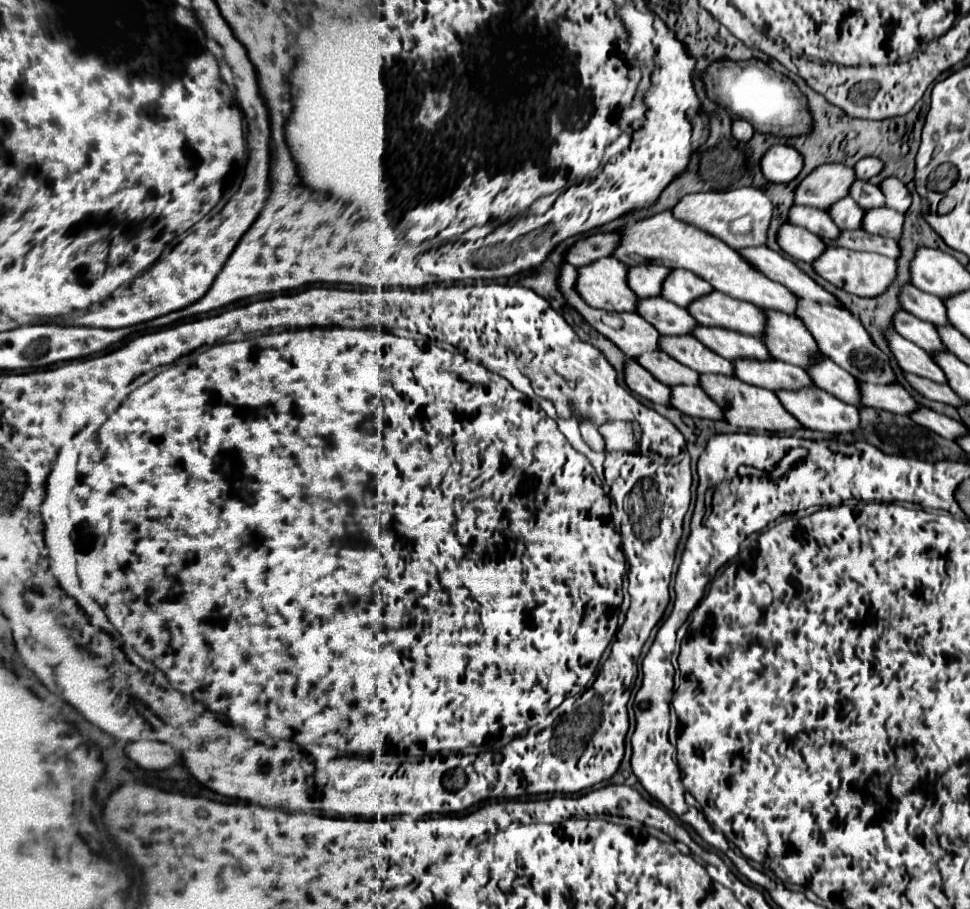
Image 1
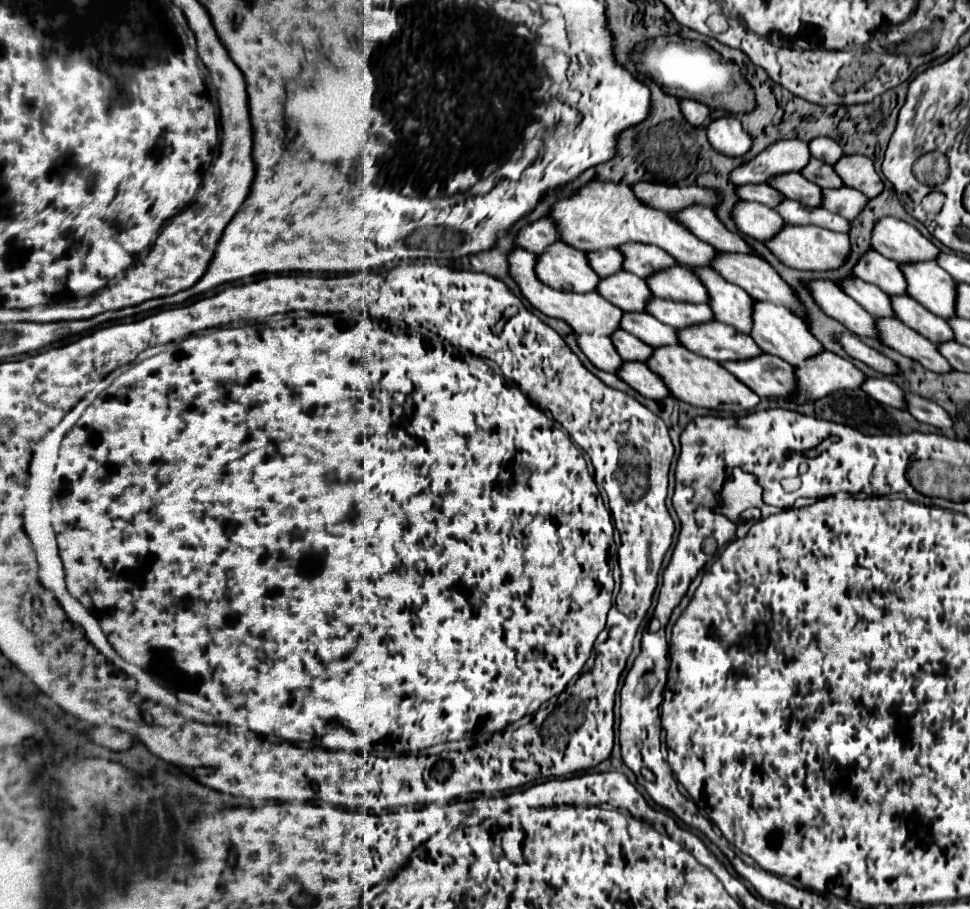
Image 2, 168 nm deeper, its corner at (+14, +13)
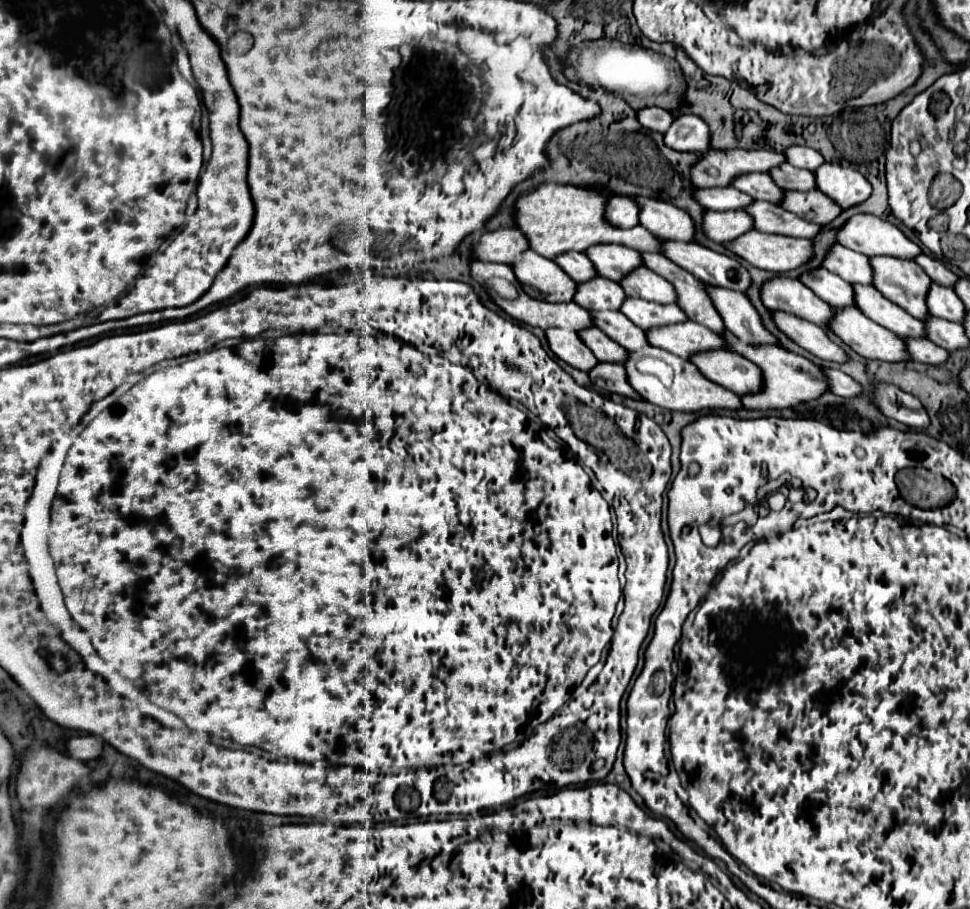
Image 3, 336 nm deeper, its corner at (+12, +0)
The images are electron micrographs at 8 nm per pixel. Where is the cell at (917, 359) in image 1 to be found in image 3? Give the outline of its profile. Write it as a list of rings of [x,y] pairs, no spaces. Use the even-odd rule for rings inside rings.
[[[774,275],[766,279],[760,287],[760,299],[768,309],[788,311],[822,327],[826,327],[828,319],[832,317],[832,307],[828,303],[820,301],[798,279],[790,279],[784,275]]]

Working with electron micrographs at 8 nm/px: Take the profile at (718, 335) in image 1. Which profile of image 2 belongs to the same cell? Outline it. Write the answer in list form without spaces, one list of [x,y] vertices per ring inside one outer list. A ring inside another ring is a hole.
[[[654,298],[654,304],[650,304],[648,314],[680,330],[716,320],[714,312],[706,304],[678,304],[674,300],[658,300],[658,298]]]

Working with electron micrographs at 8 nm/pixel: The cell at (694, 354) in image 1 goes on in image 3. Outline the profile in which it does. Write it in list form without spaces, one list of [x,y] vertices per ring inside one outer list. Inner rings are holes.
[[[588,311],[594,325],[604,331],[612,341],[620,343],[628,351],[642,351],[648,347],[648,341],[644,337],[644,331],[628,317],[624,317],[620,311]]]

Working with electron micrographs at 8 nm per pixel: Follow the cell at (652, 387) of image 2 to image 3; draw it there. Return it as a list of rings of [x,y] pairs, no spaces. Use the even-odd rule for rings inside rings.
[[[600,361],[600,363],[596,363],[596,365],[588,371],[588,377],[590,377],[590,381],[592,381],[596,387],[600,387],[600,389],[604,389],[604,391],[618,393],[618,395],[632,397],[632,399],[640,399],[640,395],[634,393],[634,389],[628,385],[624,367],[618,365],[618,363]]]

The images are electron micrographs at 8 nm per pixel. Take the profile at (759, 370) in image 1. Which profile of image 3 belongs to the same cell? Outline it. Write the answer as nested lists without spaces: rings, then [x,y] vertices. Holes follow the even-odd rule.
[[[682,321],[680,325],[662,325],[646,329],[646,339],[652,347],[666,349],[678,357],[688,359],[692,353],[704,349],[726,349],[724,339],[694,321]]]

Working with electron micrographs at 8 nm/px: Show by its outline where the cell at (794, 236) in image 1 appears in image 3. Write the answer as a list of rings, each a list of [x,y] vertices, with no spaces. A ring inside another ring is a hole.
[[[706,211],[702,215],[702,231],[710,241],[724,243],[752,229],[752,221],[744,211]]]

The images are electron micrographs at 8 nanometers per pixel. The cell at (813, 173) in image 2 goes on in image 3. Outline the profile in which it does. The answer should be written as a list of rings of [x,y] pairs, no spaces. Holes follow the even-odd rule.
[[[788,163],[778,165],[774,169],[768,171],[768,175],[772,177],[772,181],[782,187],[782,189],[798,189],[798,191],[808,191],[808,189],[816,189],[814,177],[810,171],[806,169],[796,169]]]

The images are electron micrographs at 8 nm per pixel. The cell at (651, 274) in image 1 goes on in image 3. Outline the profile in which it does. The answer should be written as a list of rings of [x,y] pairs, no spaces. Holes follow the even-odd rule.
[[[562,253],[552,259],[560,269],[564,269],[566,275],[570,275],[576,283],[588,281],[588,277],[596,277],[596,271],[592,269],[592,263],[582,253]]]

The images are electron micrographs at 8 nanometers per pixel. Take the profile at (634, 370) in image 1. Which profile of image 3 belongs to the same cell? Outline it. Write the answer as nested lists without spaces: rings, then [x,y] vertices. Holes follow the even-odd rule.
[[[546,329],[546,339],[554,355],[568,365],[588,371],[592,365],[596,365],[596,357],[592,357],[592,351],[576,337],[576,333],[566,331],[566,329]]]

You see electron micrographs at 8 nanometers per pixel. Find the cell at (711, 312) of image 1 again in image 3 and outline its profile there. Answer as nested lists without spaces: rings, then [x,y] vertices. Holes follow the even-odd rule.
[[[646,267],[632,269],[628,275],[624,275],[620,279],[620,287],[628,297],[640,297],[656,303],[676,303],[676,293],[672,285],[668,285],[668,281]]]

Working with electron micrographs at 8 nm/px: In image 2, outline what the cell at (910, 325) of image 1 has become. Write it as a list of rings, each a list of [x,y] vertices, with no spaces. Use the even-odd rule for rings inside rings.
[[[852,278],[852,280],[842,280],[840,288],[854,300],[858,300],[858,304],[862,304],[872,316],[876,318],[896,318],[894,310],[892,310],[892,300],[886,292],[882,292],[878,286],[868,284],[860,278]]]

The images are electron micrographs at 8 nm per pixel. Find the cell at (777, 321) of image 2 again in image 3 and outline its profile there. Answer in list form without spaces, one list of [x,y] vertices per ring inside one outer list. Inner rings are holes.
[[[706,285],[706,293],[712,305],[716,305],[716,311],[724,321],[724,327],[736,333],[736,337],[752,343],[764,343],[764,341],[772,341],[772,345],[778,343],[776,337],[762,327],[756,309],[752,307],[752,303],[744,293],[714,285]]]

